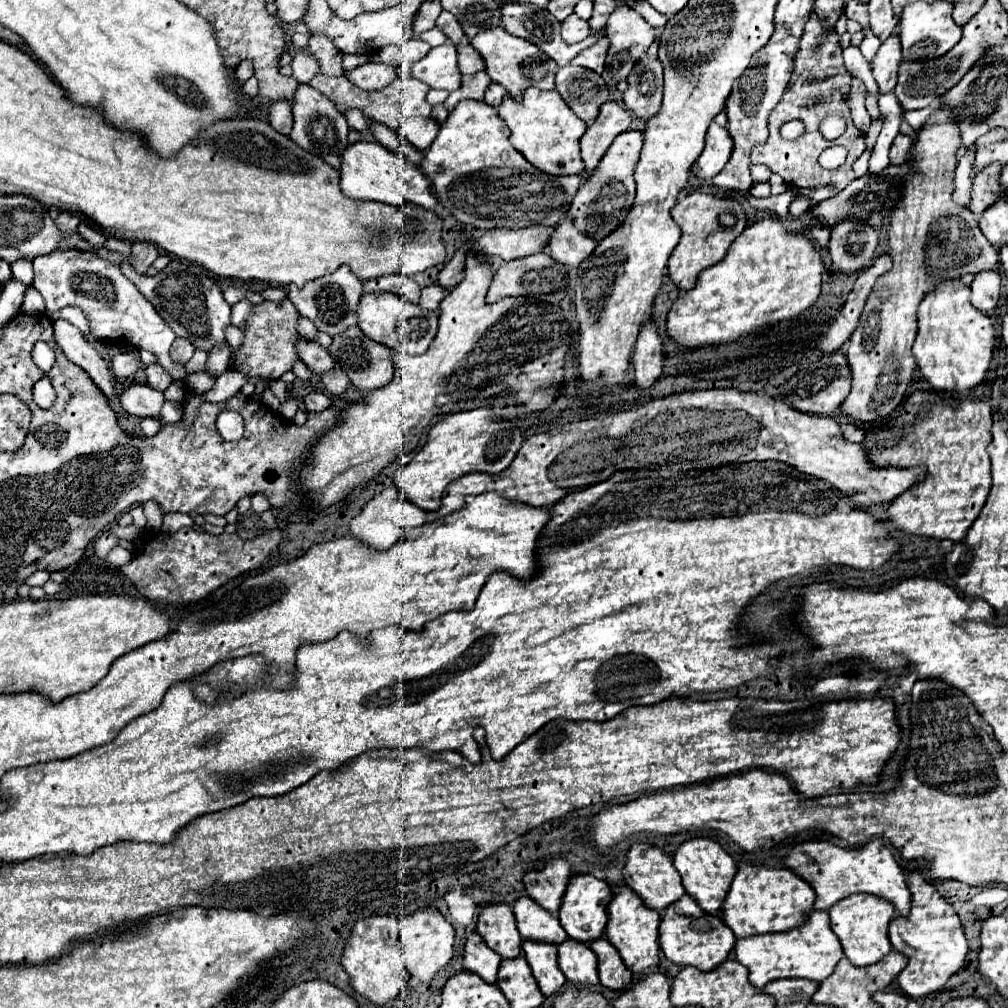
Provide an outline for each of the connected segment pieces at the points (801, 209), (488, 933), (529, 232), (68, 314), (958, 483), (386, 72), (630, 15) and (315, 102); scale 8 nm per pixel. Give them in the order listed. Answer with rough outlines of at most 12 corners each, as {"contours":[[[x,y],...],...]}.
{"contours":[[[803,196],[791,202],[789,214],[803,216],[809,208],[809,200]],[[485,906],[477,932],[501,958],[521,954],[513,910]],[[553,228],[487,230],[483,254],[501,260],[541,252]],[[75,306],[57,310],[53,320],[65,318],[83,334],[91,334],[87,318]],[[915,392],[865,432],[873,464],[927,466],[897,530],[967,536],[991,488],[987,398]],[[367,62],[345,72],[363,90],[381,90],[397,78],[395,68]],[[639,12],[607,20],[603,80],[613,90],[657,38]],[[309,84],[291,104],[291,140],[339,168],[345,116]]]}

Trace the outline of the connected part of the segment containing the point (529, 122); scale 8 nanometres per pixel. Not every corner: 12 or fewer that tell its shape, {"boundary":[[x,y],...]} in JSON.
{"boundary":[[557,90],[503,96],[513,146],[541,172],[581,174],[585,122]]}

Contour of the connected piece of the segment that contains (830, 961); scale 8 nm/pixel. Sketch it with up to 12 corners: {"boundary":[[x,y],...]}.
{"boundary":[[827,910],[787,932],[741,938],[735,958],[759,990],[823,982],[843,958]]}

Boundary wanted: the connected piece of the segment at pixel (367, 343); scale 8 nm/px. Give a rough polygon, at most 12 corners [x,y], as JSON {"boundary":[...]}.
{"boundary":[[359,326],[333,336],[329,354],[359,390],[393,376],[391,350]]}

